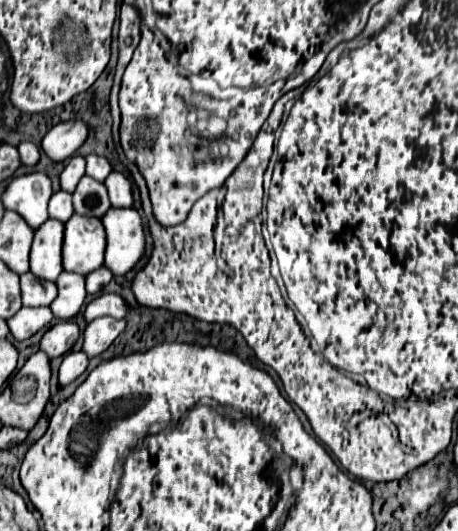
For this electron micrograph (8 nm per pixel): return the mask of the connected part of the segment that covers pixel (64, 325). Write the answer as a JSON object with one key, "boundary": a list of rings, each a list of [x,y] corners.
{"boundary":[[[58,321],[56,325],[52,325],[40,339],[40,351],[44,351],[50,359],[52,357],[60,357],[66,351],[70,351],[70,347],[74,345],[74,341],[80,337],[80,329],[76,323],[72,321]]]}

